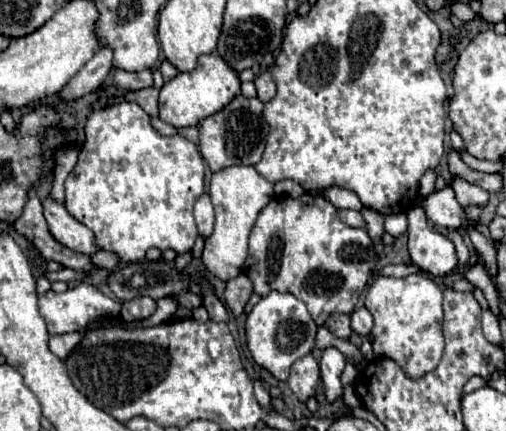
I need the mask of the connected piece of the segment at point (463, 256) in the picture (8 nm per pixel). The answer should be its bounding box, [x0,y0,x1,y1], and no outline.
[438,228,470,265]

